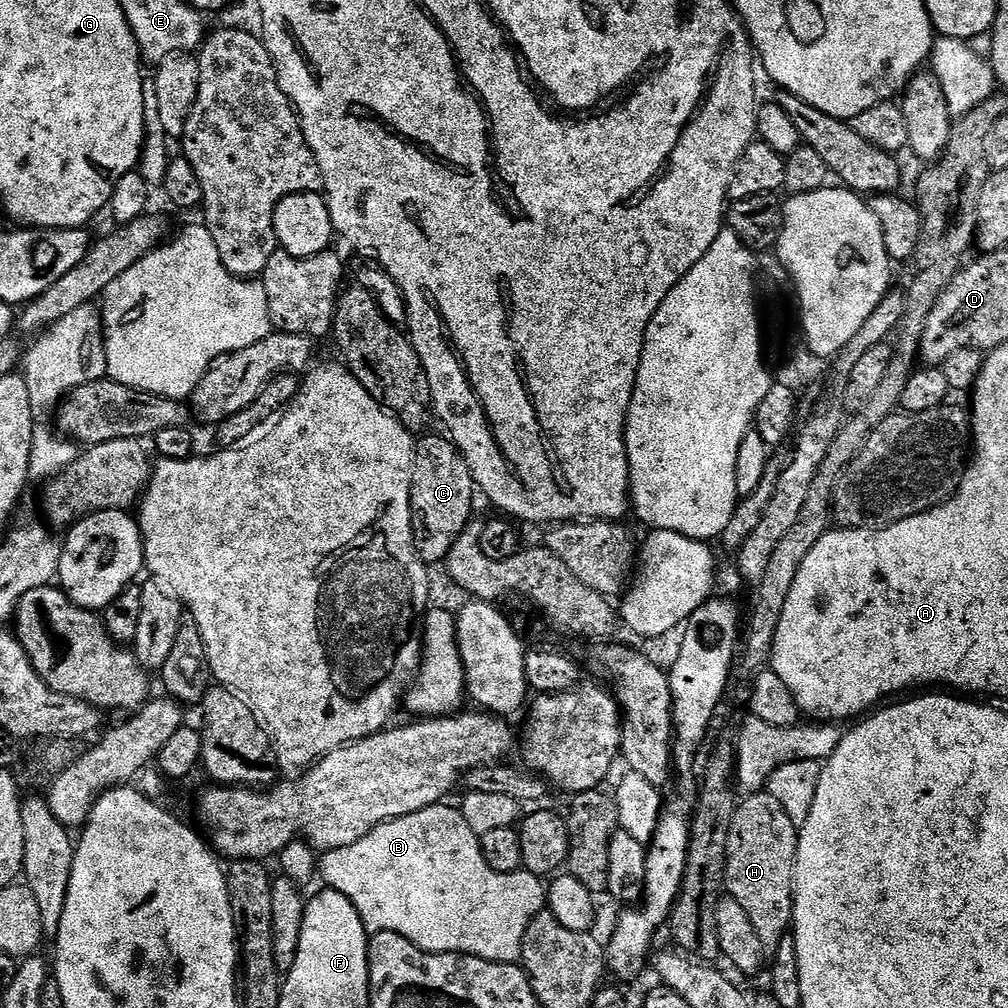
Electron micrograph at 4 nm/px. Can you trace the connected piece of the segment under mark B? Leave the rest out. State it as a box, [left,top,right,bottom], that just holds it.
[318,802,545,964]

